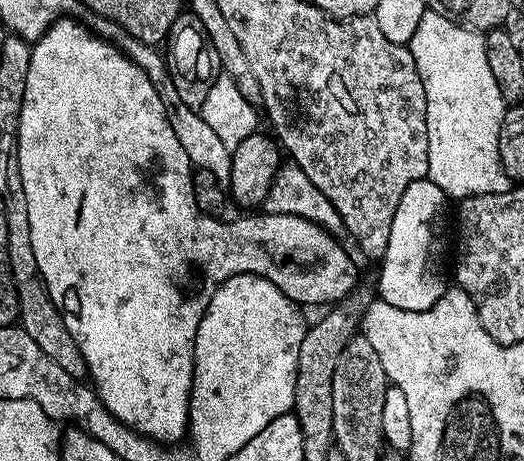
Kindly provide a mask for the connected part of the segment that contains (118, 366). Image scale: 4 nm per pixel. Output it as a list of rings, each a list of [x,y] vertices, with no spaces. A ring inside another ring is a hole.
[[[62,18],[51,25],[32,45],[31,62],[27,66],[27,82],[23,94],[21,117],[17,127],[17,157],[19,174],[23,178],[23,194],[27,194],[27,222],[31,230],[31,250],[35,250],[35,262],[43,278],[49,296],[61,311],[63,326],[75,338],[79,350],[89,367],[92,387],[107,410],[119,422],[123,422],[136,432],[150,436],[161,444],[176,445],[186,439],[189,430],[189,399],[193,389],[193,355],[195,354],[195,334],[215,290],[233,276],[252,274],[263,276],[283,293],[288,300],[298,306],[305,304],[325,304],[332,306],[344,301],[358,287],[357,268],[351,257],[345,253],[341,240],[330,235],[318,224],[313,224],[303,216],[273,214],[262,211],[259,216],[241,214],[238,220],[225,221],[225,218],[205,216],[199,206],[195,206],[193,193],[193,173],[195,171],[187,158],[187,150],[179,142],[169,121],[167,110],[151,86],[151,78],[133,60],[128,60],[116,44],[101,39],[96,32],[84,23],[73,18]]]

